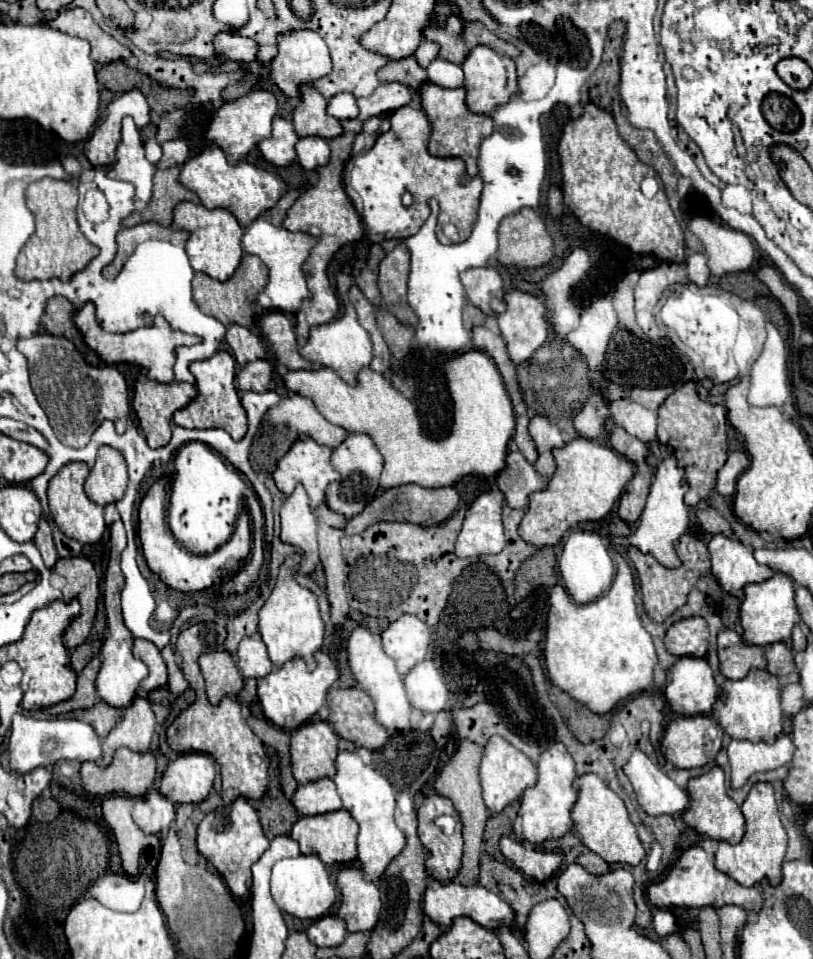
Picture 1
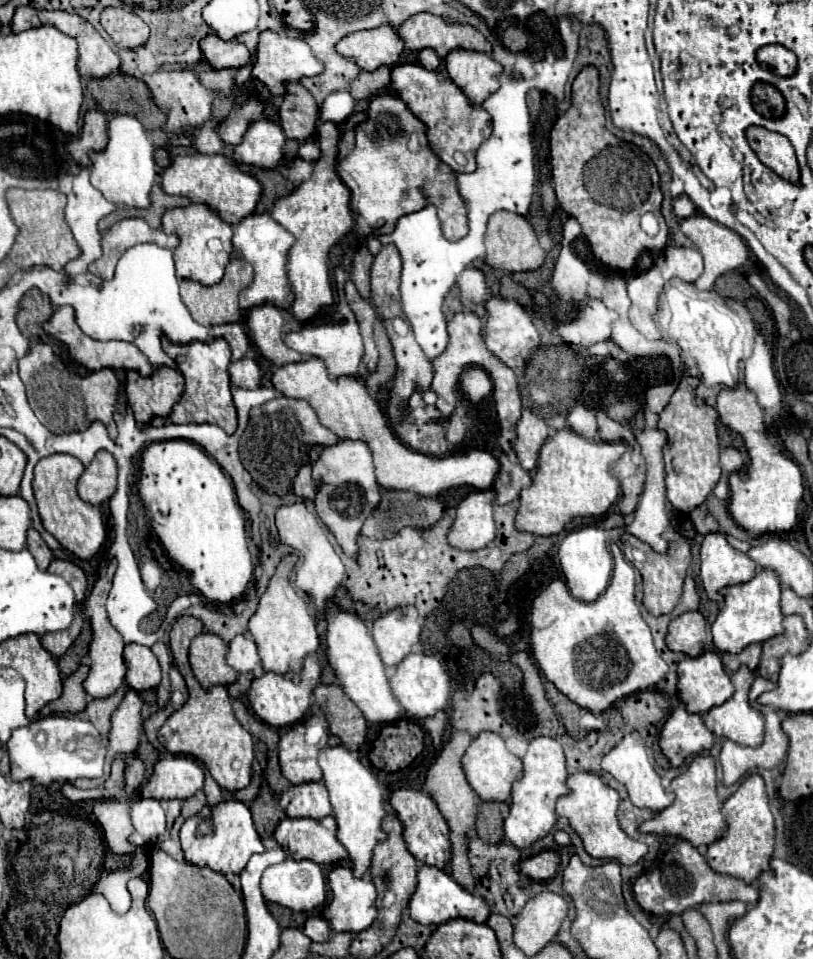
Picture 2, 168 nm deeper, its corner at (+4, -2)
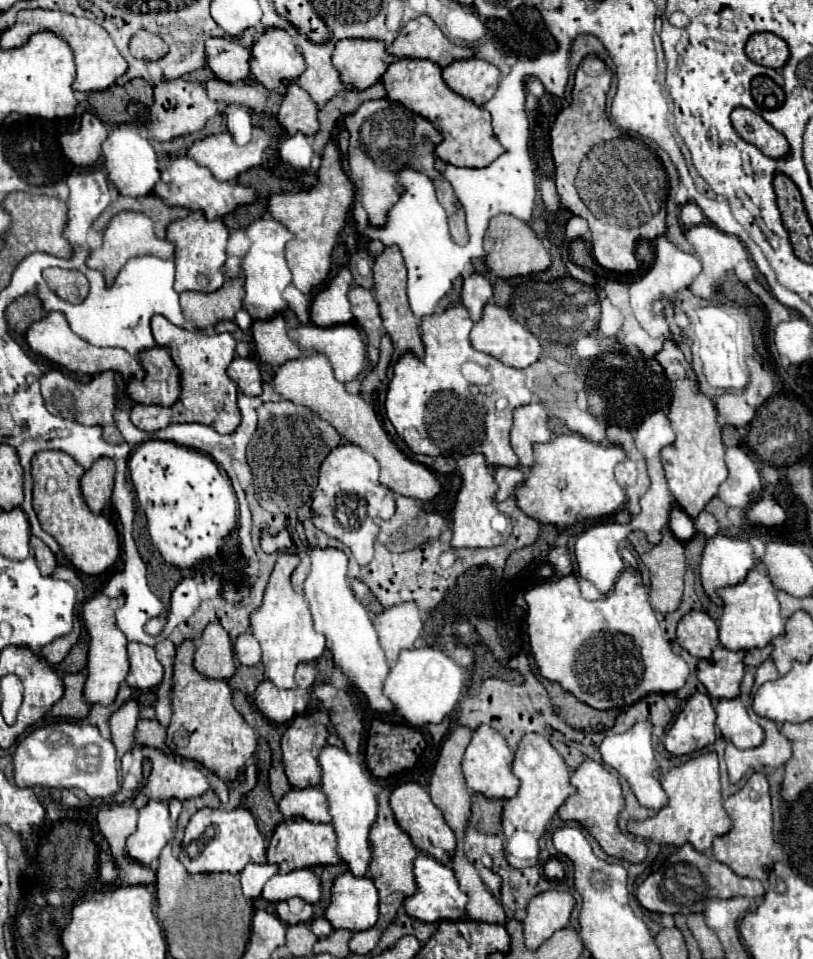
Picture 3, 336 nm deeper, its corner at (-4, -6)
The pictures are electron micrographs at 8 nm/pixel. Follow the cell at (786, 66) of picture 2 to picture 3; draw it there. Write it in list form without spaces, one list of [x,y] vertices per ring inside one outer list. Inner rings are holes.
[[[770,32],[762,34],[752,34],[746,40],[746,56],[762,66],[768,68],[782,68],[788,60],[788,46],[782,38]]]

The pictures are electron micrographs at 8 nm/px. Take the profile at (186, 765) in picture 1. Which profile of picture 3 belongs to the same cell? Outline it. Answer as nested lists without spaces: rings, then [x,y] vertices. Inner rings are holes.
[[[146,748],[148,758],[152,762],[152,772],[134,798],[134,808],[146,806],[148,800],[168,802],[172,798],[186,800],[194,796],[202,796],[208,790],[206,776],[196,768],[194,761],[179,755],[174,758],[166,756],[162,750]]]

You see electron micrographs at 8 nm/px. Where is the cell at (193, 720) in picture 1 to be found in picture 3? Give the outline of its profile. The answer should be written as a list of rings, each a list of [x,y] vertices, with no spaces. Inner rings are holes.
[[[184,640],[176,648],[174,676],[170,690],[172,722],[168,726],[168,744],[180,756],[196,760],[204,764],[208,770],[212,770],[216,776],[232,782],[236,780],[240,768],[244,768],[246,760],[256,750],[256,732],[232,706],[230,686],[224,680],[212,680],[196,672],[192,666],[192,654],[194,654],[194,644],[190,640]],[[178,730],[184,730],[188,734],[188,744],[184,748],[178,748],[174,744],[174,734]]]

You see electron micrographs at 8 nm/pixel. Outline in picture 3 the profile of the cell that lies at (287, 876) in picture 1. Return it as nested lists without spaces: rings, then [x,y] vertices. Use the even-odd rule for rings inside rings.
[[[308,868],[292,870],[288,874],[274,874],[262,890],[262,898],[268,902],[282,902],[290,898],[302,898],[310,904],[316,904],[322,896],[320,878]]]

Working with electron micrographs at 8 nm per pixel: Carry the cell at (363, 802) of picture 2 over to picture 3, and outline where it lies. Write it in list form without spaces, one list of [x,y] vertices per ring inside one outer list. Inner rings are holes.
[[[326,744],[318,754],[318,762],[322,768],[320,788],[328,798],[332,826],[338,836],[338,856],[348,864],[354,876],[364,876],[372,856],[368,844],[368,832],[378,812],[376,794],[372,792],[372,776],[362,762],[356,762],[344,748],[338,746]]]

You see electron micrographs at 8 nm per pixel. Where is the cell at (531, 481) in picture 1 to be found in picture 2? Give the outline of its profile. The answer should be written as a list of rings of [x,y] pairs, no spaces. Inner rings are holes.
[[[504,452],[498,456],[498,460],[500,460],[500,472],[498,472],[494,486],[492,486],[496,492],[496,504],[518,502],[520,490],[530,486],[532,476],[516,462],[510,462]]]

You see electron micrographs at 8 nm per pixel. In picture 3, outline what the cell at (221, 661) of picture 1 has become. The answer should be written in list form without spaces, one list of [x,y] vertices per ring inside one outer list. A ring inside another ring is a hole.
[[[208,624],[204,628],[194,654],[194,668],[216,680],[226,680],[236,672],[232,642],[220,624]]]

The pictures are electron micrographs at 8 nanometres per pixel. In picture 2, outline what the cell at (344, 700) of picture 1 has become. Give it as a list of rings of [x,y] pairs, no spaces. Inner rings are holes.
[[[320,684],[314,690],[314,696],[330,724],[330,732],[342,740],[344,748],[358,750],[366,740],[368,724],[362,712],[354,706],[354,702],[346,698],[346,692],[336,684]]]

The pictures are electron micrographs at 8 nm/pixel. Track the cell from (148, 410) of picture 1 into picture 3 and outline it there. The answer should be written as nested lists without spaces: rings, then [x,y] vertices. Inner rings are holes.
[[[162,346],[142,350],[140,362],[146,370],[146,378],[142,382],[129,379],[126,388],[129,397],[140,404],[172,406],[180,396],[180,376],[170,352]]]

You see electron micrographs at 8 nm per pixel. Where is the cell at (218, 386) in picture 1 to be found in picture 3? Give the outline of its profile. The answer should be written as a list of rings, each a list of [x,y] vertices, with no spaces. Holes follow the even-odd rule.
[[[156,314],[150,320],[150,328],[156,344],[170,348],[170,356],[180,370],[180,398],[168,408],[136,404],[130,414],[132,424],[138,426],[140,430],[154,432],[174,422],[200,422],[214,428],[218,434],[232,434],[240,424],[240,410],[236,404],[236,384],[228,378],[226,368],[234,360],[236,340],[228,332],[204,334],[200,330],[186,330],[186,328],[174,326],[160,314]],[[218,402],[224,404],[224,412],[220,414],[216,412]]]

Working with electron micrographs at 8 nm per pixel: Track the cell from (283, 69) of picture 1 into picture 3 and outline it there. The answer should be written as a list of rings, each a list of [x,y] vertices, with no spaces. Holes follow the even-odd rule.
[[[280,28],[266,30],[252,44],[250,56],[252,78],[276,94],[286,92],[284,80],[296,80],[306,70],[306,62],[292,36]]]

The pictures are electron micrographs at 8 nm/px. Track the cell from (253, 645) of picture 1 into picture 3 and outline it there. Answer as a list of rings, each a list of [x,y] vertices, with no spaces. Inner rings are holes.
[[[244,632],[236,638],[234,654],[236,654],[236,660],[244,666],[260,664],[260,644],[250,632]]]

